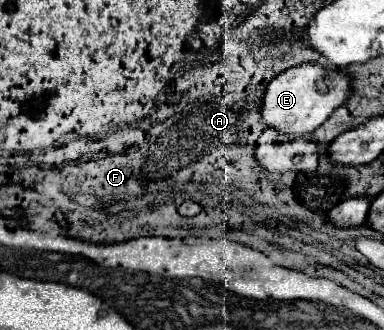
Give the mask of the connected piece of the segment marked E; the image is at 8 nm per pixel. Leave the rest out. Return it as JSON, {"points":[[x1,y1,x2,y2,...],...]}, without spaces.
{"points":[[298,65,292,67,270,81,264,91,260,115,264,127,278,131,282,137,278,141,288,141,296,135,312,133,320,127,334,109,338,109,350,95,350,75,324,65]]}

